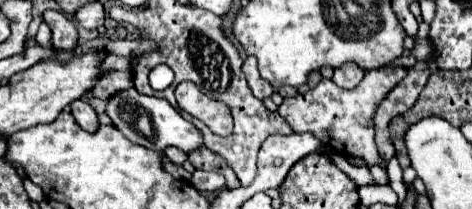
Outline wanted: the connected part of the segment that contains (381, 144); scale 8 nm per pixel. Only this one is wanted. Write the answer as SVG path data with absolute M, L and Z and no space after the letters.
M418 62L416 66L408 68L406 78L388 92L388 96L378 104L376 112L374 112L374 132L376 132L376 146L378 146L378 154L382 158L382 168L386 170L390 158L394 156L394 146L388 138L388 122L406 112L416 100L418 94L422 92L422 86L426 86L426 78L430 76L426 62Z

